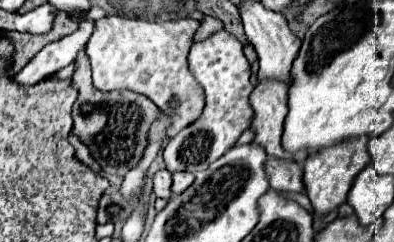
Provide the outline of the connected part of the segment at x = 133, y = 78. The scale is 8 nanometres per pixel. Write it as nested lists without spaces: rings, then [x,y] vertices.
[[[105,16],[95,22],[95,32],[87,42],[85,54],[91,60],[93,84],[101,92],[111,90],[133,90],[151,98],[157,106],[165,106],[171,96],[177,96],[179,110],[173,126],[169,128],[169,138],[177,136],[183,128],[193,124],[205,108],[205,92],[189,74],[187,56],[193,46],[193,36],[199,28],[199,20],[185,18],[177,22],[147,22],[123,16]]]

